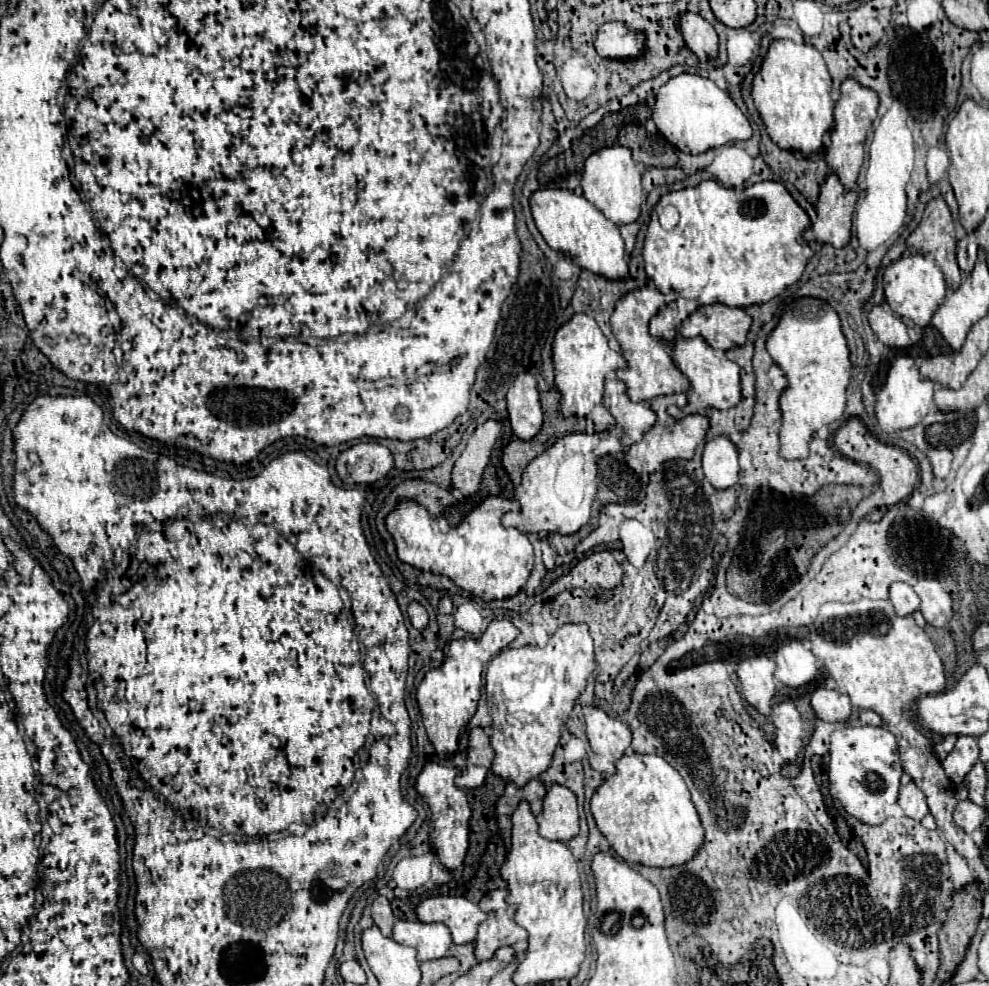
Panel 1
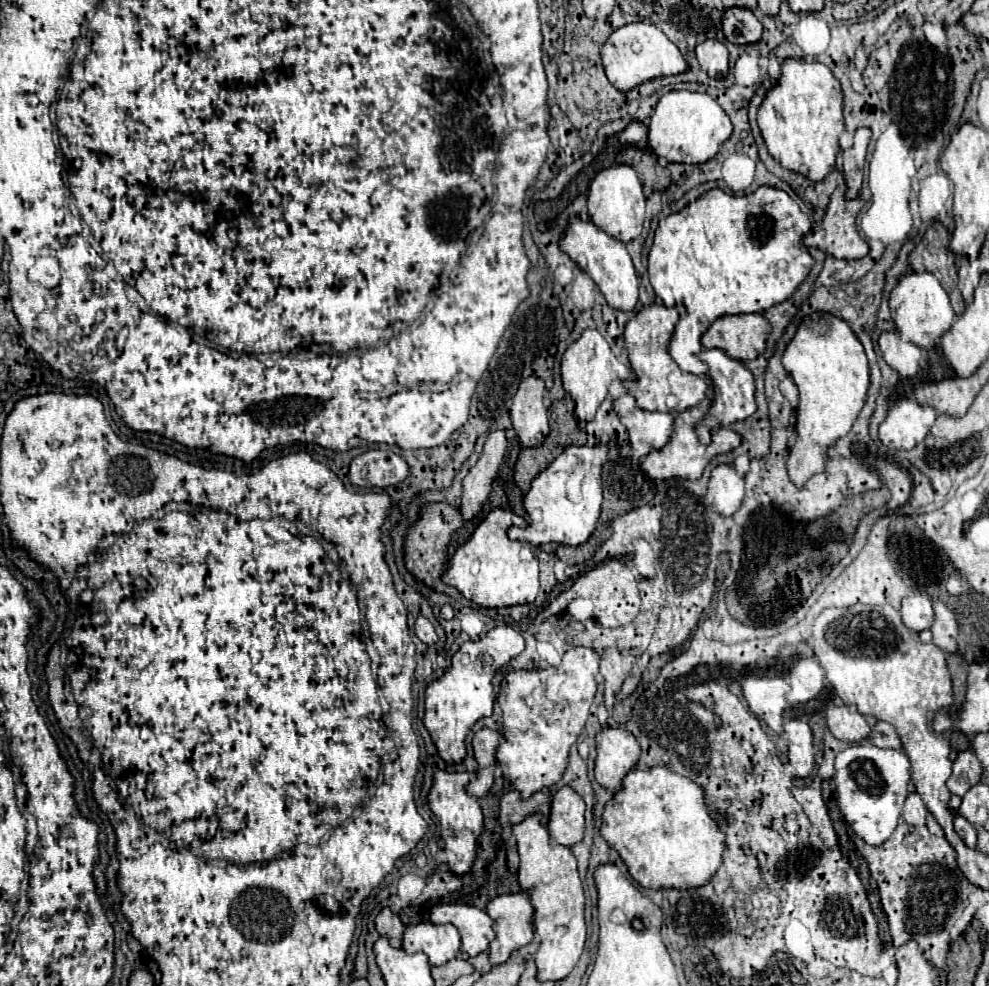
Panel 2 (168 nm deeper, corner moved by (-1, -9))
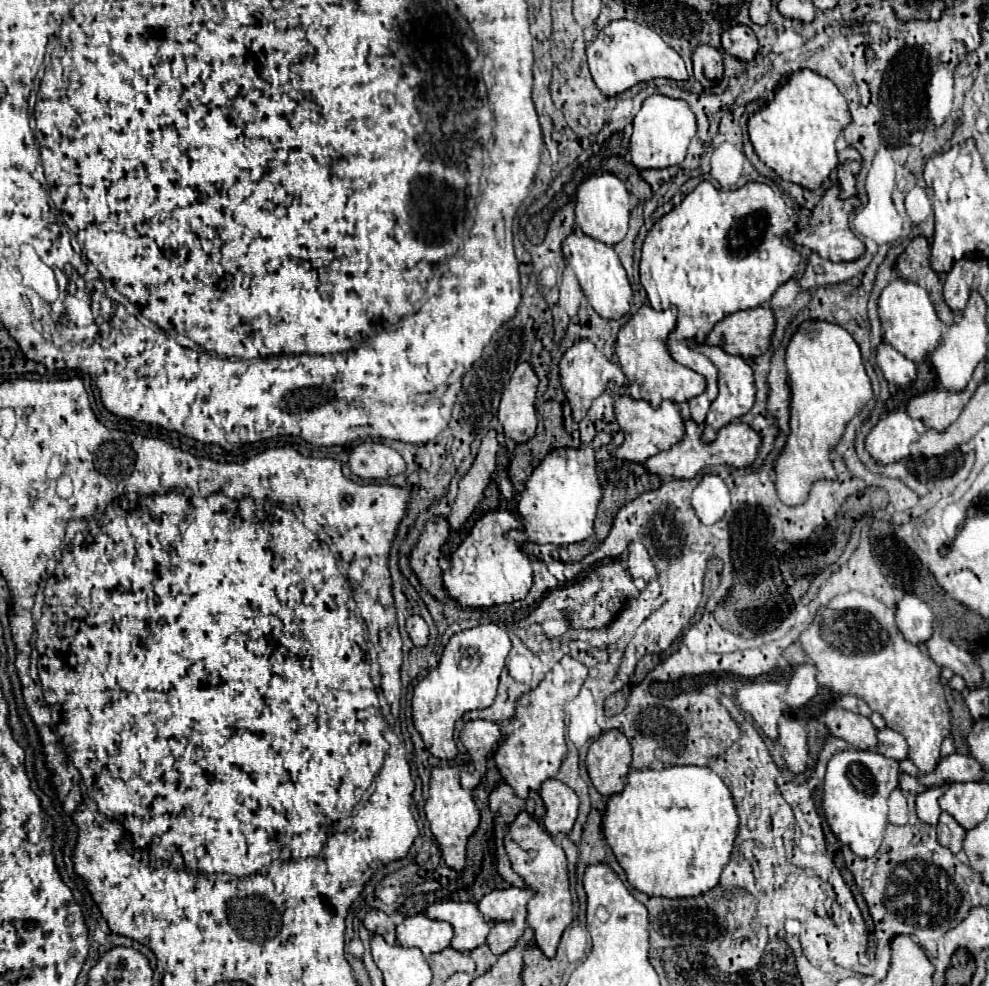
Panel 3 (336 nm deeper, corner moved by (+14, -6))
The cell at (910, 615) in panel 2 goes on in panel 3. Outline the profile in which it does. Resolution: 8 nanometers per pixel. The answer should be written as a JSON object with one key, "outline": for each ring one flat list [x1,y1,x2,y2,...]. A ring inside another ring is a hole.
{"outline":[[904,595,896,605,896,623,908,643,920,645,932,637,934,613,916,595]]}

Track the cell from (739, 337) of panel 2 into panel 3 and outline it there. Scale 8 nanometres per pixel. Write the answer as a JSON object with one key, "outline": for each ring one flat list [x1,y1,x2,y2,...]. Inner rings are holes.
{"outline":[[756,307,732,313,720,323,716,323,706,343,724,347,724,351,732,355,752,359,768,351,774,329,776,329,776,319,772,309]]}

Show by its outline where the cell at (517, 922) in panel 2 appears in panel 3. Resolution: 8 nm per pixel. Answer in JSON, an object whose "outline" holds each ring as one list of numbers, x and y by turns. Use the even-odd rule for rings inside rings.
{"outline":[[508,887,484,895,484,899,478,903,484,919,494,923,488,935,488,945,494,955,506,953,522,937,526,903,532,895,534,891,528,887,526,891,518,887]]}

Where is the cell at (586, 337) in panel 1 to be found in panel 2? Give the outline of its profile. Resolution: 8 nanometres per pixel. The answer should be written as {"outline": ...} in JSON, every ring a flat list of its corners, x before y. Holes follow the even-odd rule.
{"outline":[[585,330,563,354,561,358,561,380,565,392,571,394,575,400,575,416,579,420,593,420,597,408,607,396,607,388,613,380,628,380,635,377,632,368,622,366,613,356,607,340,597,330]]}

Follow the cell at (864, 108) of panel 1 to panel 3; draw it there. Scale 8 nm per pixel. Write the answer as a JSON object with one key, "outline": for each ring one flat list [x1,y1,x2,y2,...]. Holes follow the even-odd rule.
{"outline":[[846,147,844,151,838,153,840,165,838,165,838,179,840,179,840,197,850,199,856,193,856,175,860,173,862,167,862,157,856,149]]}

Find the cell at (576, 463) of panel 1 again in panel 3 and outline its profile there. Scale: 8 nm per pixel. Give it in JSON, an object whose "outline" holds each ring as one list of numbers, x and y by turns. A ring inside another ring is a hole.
{"outline":[[590,445,550,451,532,471,518,503,518,511,526,527,526,541,538,545,570,545,588,539,594,533,594,519,600,499,602,485,596,475,596,457]]}

